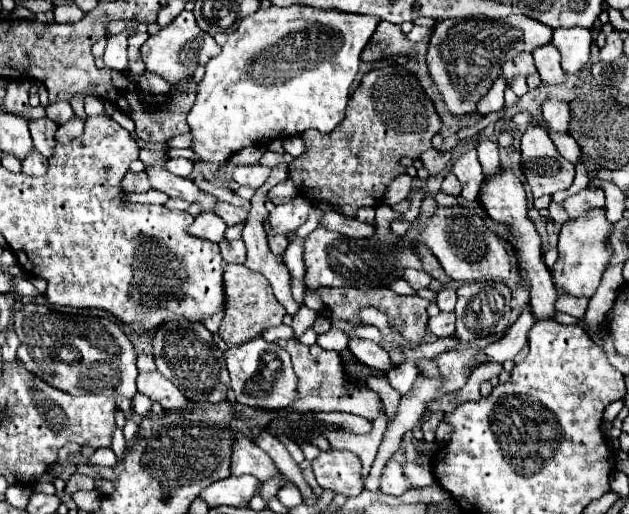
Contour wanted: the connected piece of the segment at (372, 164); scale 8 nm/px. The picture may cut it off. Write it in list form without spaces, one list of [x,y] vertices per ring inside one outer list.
[[[397,67],[375,69],[363,77],[359,87],[351,95],[347,105],[347,115],[337,125],[337,129],[333,129],[327,135],[321,135],[319,131],[309,129],[301,135],[305,141],[305,153],[299,155],[289,165],[289,179],[299,189],[301,197],[305,195],[305,199],[313,203],[321,203],[321,201],[335,203],[343,209],[343,215],[355,217],[359,207],[381,205],[381,197],[389,187],[389,183],[397,175],[405,173],[405,167],[399,167],[399,159],[401,157],[415,159],[423,151],[431,149],[431,137],[439,133],[439,129],[441,129],[439,115],[433,103],[429,101],[429,97],[425,95],[425,91],[421,89],[419,81],[411,73],[401,71]]]

